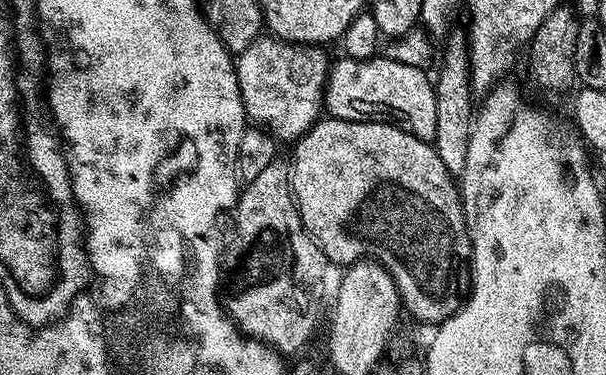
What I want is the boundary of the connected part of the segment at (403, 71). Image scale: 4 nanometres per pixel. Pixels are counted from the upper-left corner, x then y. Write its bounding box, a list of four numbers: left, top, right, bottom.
[323,55,437,142]

